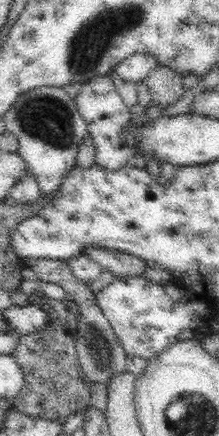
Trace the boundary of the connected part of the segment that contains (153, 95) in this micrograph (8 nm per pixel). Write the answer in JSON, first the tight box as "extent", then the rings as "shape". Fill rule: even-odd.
{"extent":[143,65,183,106],"shape":[[[159,65],[144,78],[143,84],[148,88],[151,100],[157,106],[175,105],[183,96],[180,72]]]}

